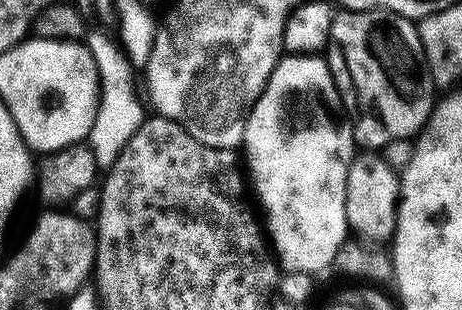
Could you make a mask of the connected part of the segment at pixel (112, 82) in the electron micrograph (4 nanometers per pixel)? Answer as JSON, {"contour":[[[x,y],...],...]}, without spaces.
{"contour":[[[95,32],[88,33],[85,45],[91,51],[99,73],[99,107],[93,120],[89,145],[95,157],[96,167],[110,168],[133,136],[133,132],[137,132],[137,128],[143,123],[145,111],[135,95],[136,71],[132,69],[120,45],[114,39],[112,41]]]}

